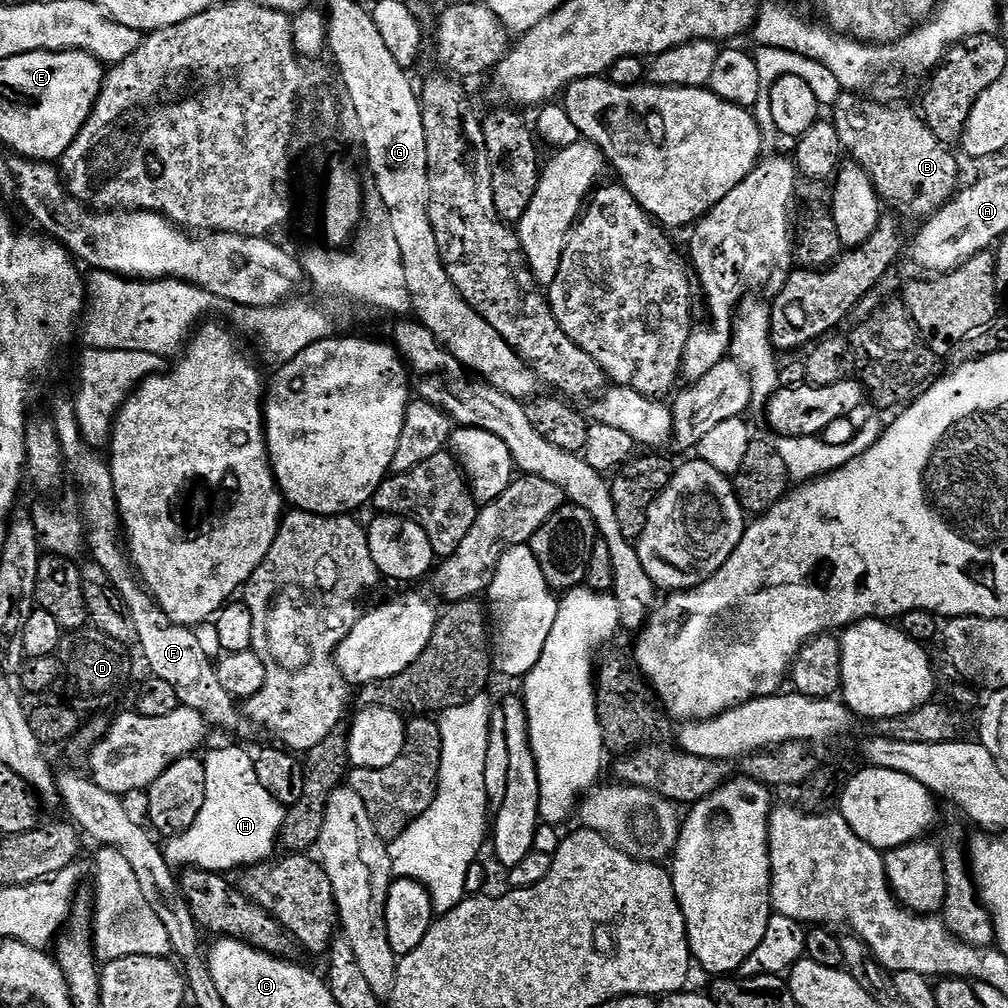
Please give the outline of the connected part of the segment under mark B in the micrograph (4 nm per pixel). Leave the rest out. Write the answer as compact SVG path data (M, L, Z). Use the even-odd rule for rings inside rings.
M844 90L830 108L830 119L838 130L838 138L842 138L845 153L870 174L881 201L888 203L889 200L902 215L933 216L956 195L961 183L960 164L952 157L953 149L934 138L930 126L917 109L915 112L912 108L903 108L900 102L885 102L879 98L867 100L859 91Z

